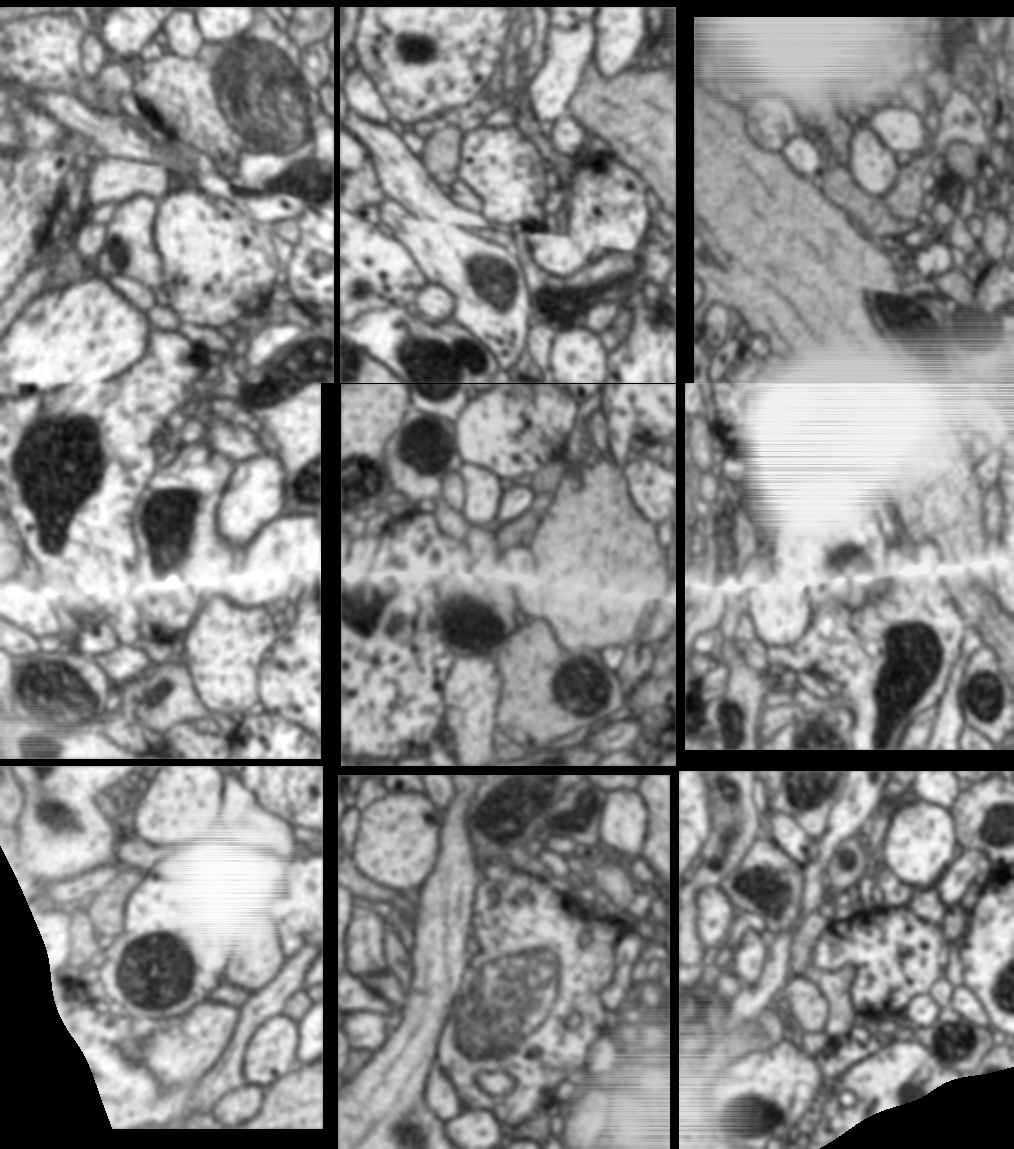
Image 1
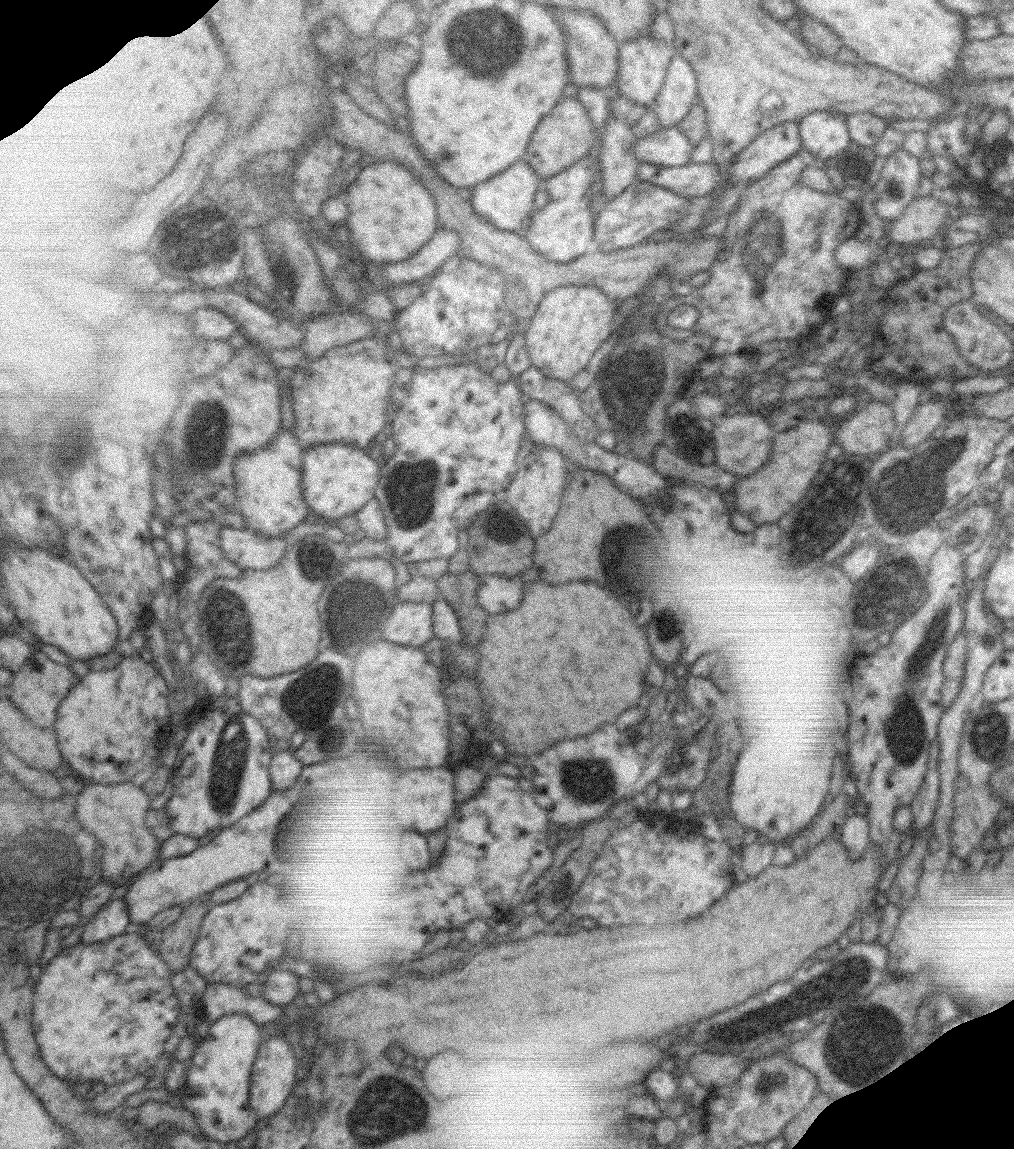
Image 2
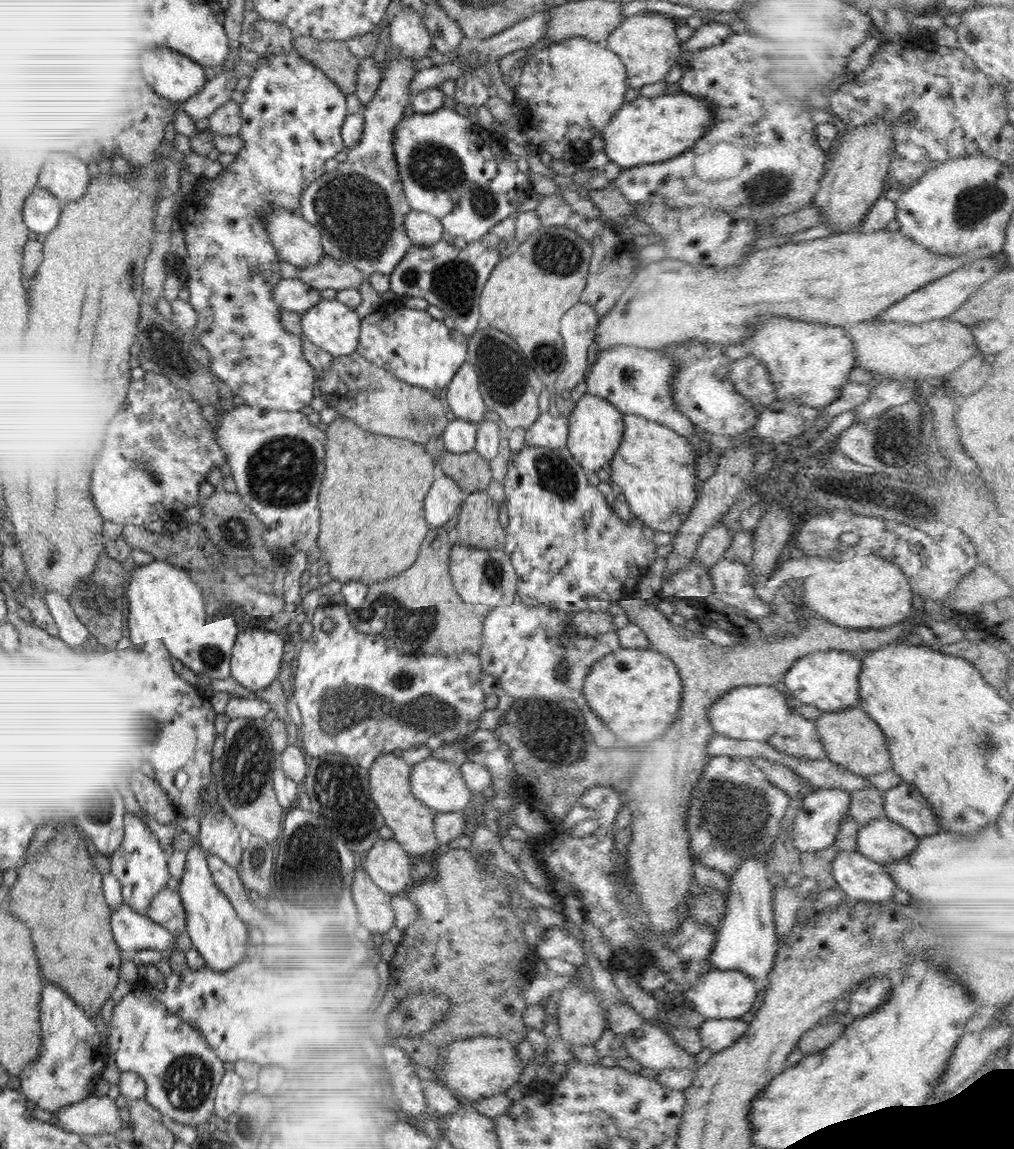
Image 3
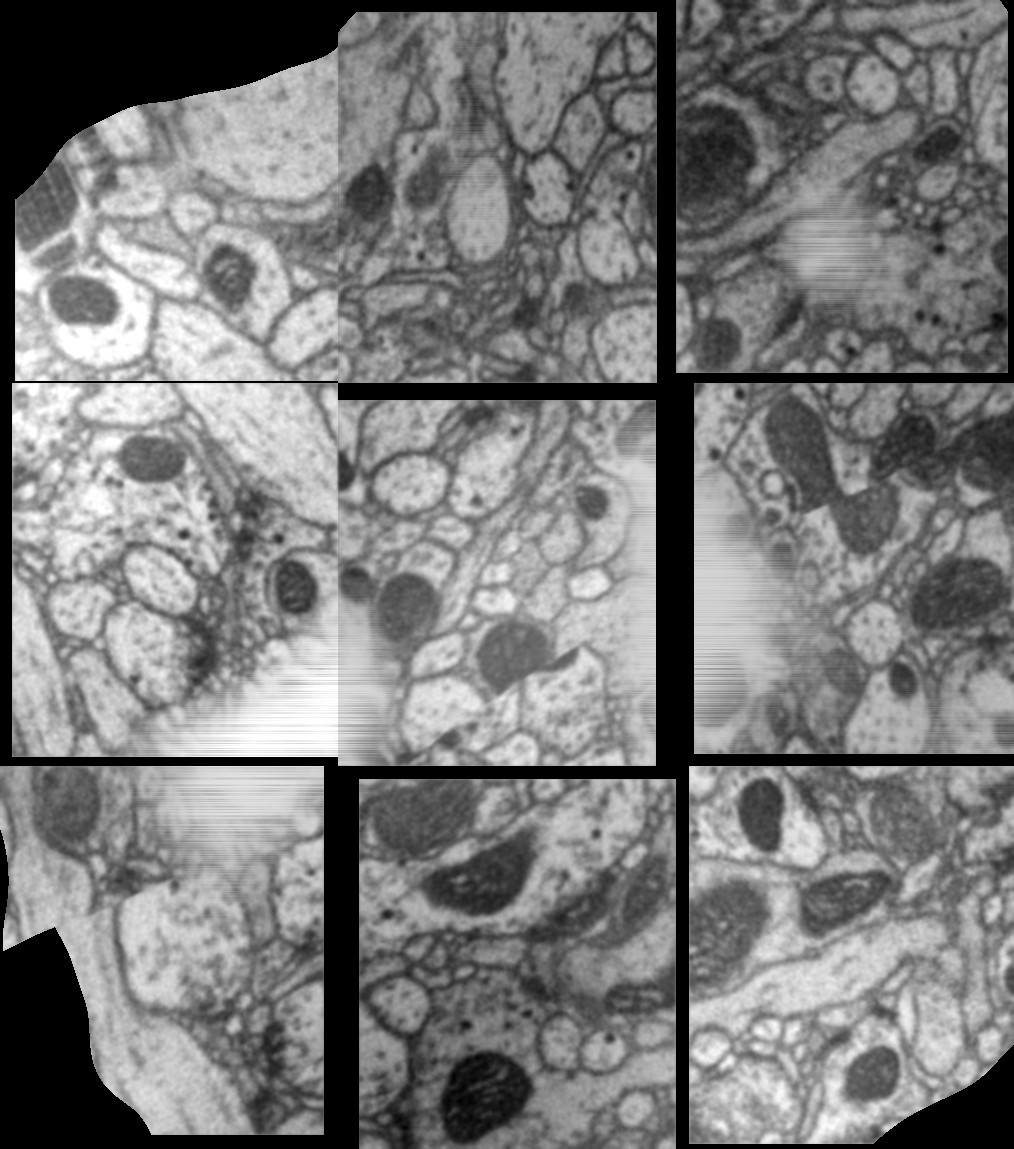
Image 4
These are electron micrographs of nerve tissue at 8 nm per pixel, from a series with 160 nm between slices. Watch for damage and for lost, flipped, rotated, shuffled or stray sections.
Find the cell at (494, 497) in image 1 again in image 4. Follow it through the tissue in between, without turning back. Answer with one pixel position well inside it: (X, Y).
(439, 654)

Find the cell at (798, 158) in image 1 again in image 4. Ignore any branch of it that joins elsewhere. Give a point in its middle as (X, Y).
(603, 1049)

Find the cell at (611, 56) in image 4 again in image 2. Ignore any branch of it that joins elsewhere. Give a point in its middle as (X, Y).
(593, 56)

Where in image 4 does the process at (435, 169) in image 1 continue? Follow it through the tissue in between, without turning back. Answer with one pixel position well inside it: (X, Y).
(253, 888)

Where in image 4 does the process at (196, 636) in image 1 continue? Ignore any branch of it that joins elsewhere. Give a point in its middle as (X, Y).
(407, 419)

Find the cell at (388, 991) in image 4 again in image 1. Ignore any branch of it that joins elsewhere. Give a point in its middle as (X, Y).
(620, 25)

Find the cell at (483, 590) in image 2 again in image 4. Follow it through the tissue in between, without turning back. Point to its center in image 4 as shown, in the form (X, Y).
(589, 583)

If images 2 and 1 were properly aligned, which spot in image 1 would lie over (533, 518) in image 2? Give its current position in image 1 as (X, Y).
(490, 651)

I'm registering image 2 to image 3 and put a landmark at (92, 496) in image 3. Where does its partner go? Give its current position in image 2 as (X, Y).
(725, 911)

